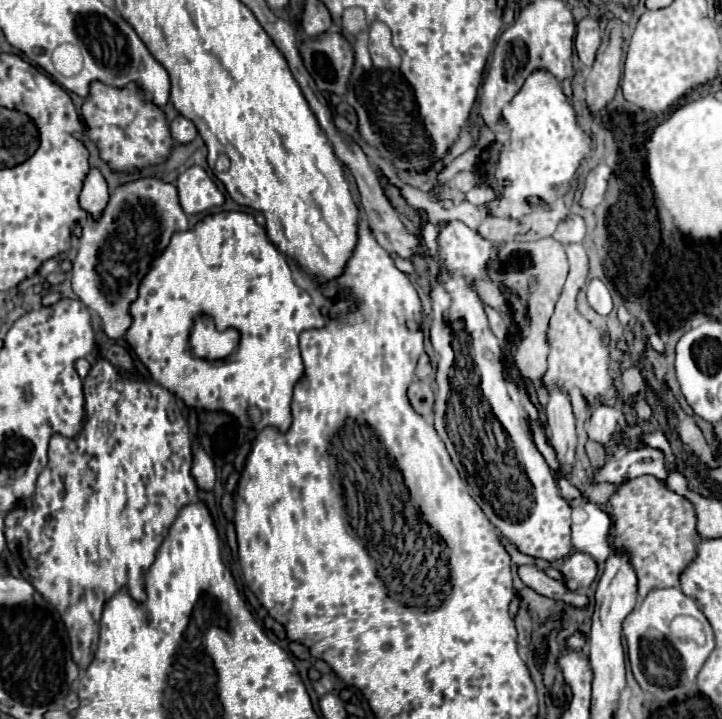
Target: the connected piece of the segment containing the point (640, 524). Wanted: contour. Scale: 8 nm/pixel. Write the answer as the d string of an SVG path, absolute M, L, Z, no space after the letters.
M651 475L625 481L611 497L613 505L613 547L627 551L639 577L639 595L647 596L651 589L679 587L679 573L695 557L695 507L689 499L671 493L665 483Z

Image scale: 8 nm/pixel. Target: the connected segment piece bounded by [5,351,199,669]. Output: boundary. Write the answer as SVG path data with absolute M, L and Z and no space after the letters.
M93 351L91 355L91 369L87 373L87 377L83 379L83 393L85 393L85 419L83 419L83 427L79 431L77 437L69 439L63 437L59 433L55 433L51 437L49 443L49 463L47 467L41 471L39 479L37 479L37 491L33 495L31 507L25 505L15 505L7 515L5 515L5 537L7 537L7 549L9 553L15 557L15 563L21 571L21 577L25 577L27 581L31 581L31 585L35 585L35 589L59 611L65 629L69 633L69 641L71 641L71 655L73 661L85 669L91 659L93 653L97 649L97 641L99 641L99 619L101 619L101 611L103 611L103 603L107 603L121 587L129 587L129 593L135 601L145 601L147 593L143 593L143 581L147 575L147 569L151 569L151 565L155 563L155 553L159 551L159 545L163 543L163 539L167 537L167 531L171 527L171 523L175 521L179 509L187 503L194 503L198 500L197 483L191 475L191 465L193 465L193 451L191 451L191 433L187 421L181 415L181 409L177 405L177 399L171 391L167 391L161 385L155 383L145 383L145 381L137 381L137 379L129 379L123 373L119 373L119 369L115 365L111 365L99 351Z

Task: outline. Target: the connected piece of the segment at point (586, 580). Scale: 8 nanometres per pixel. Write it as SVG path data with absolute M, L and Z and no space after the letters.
M571 553L563 565L561 571L565 575L565 585L571 591L577 591L579 587L589 587L597 577L597 561L587 553Z

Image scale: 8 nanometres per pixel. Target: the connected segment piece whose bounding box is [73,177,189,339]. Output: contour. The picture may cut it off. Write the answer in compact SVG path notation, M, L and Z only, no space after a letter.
M143 177L131 183L123 183L111 191L109 203L99 219L87 217L81 221L83 235L79 239L79 251L73 261L73 293L103 321L103 331L109 339L123 339L131 327L131 301L139 295L139 285L143 277L151 271L151 265L163 249L167 249L171 235L177 231L187 231L189 221L183 213L177 197L177 187L165 183L161 177Z

